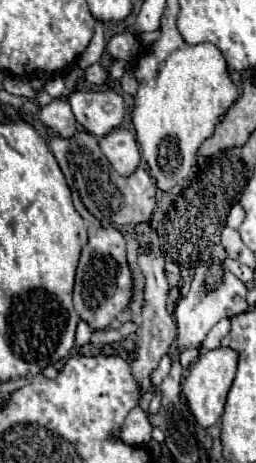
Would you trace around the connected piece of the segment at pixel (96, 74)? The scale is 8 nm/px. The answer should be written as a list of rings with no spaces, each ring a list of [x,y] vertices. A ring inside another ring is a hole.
[[[95,63],[95,65],[91,65],[91,67],[87,67],[87,73],[85,73],[85,79],[87,79],[87,83],[91,83],[91,85],[97,85],[97,87],[101,87],[105,81],[107,81],[107,71],[99,65],[99,63]]]

